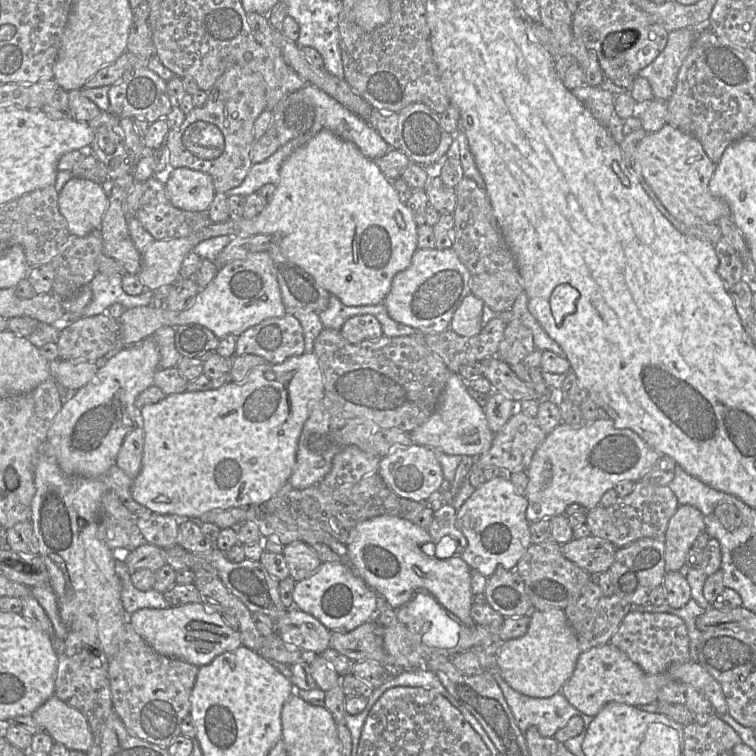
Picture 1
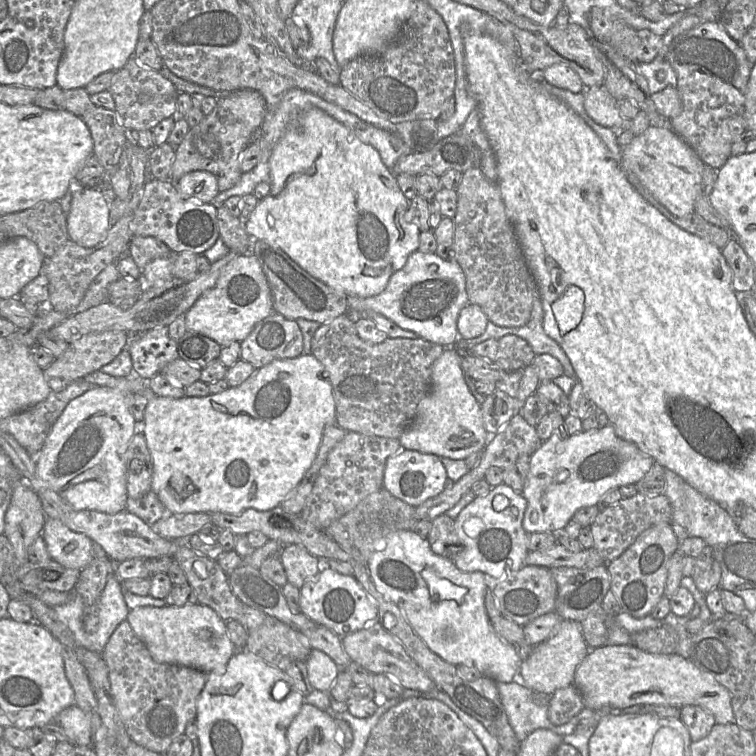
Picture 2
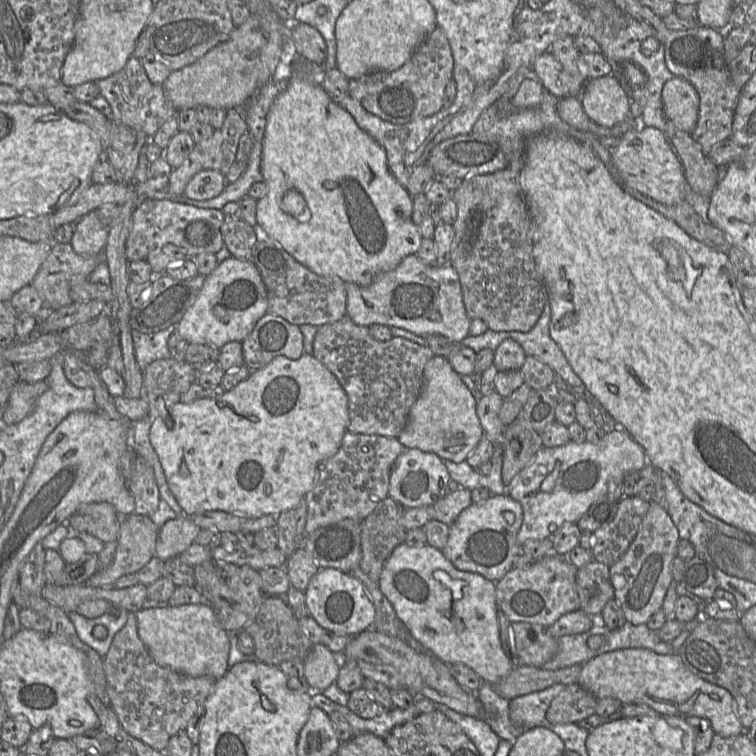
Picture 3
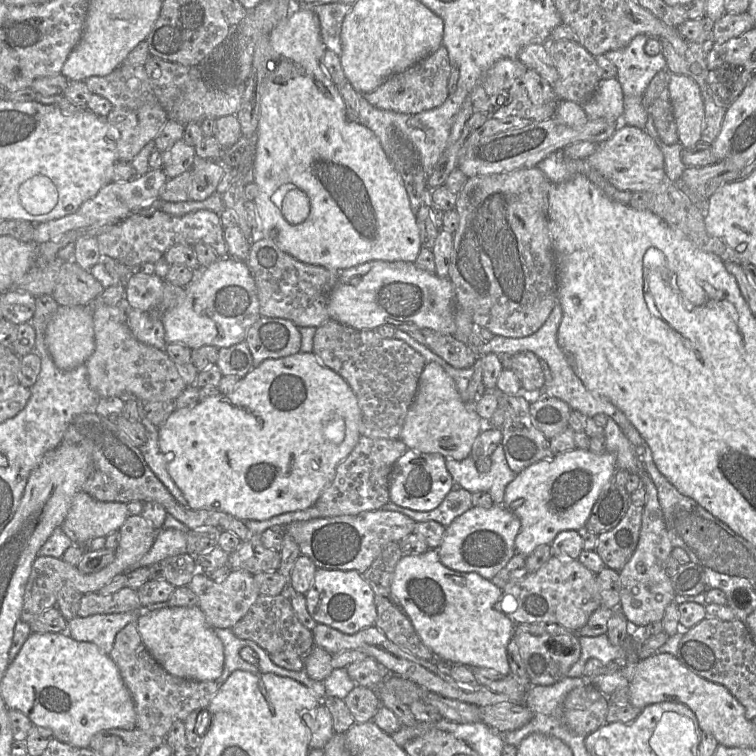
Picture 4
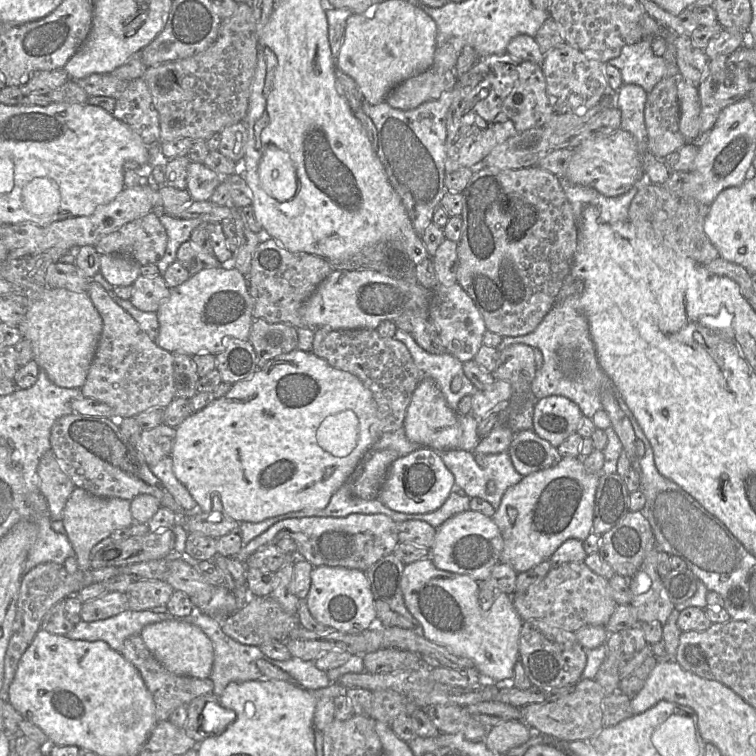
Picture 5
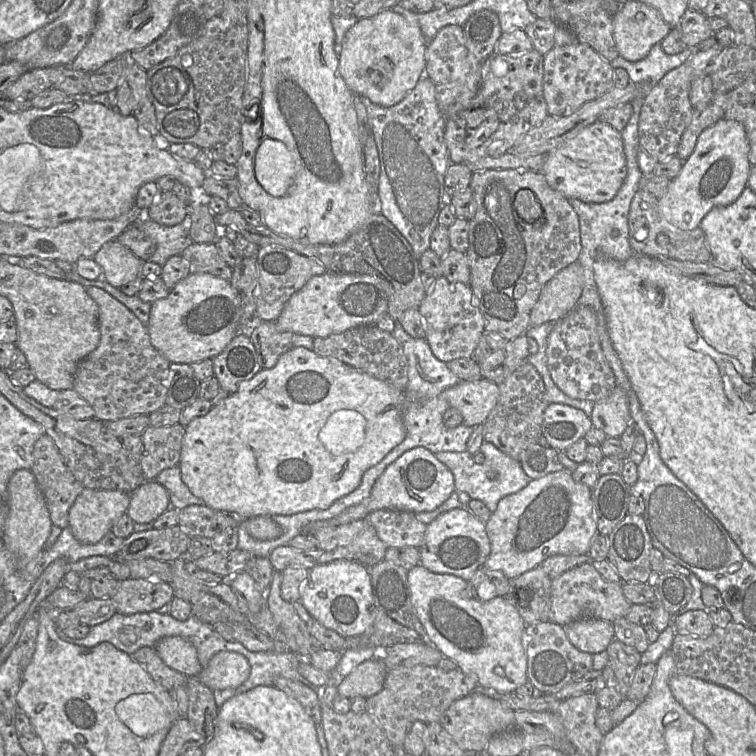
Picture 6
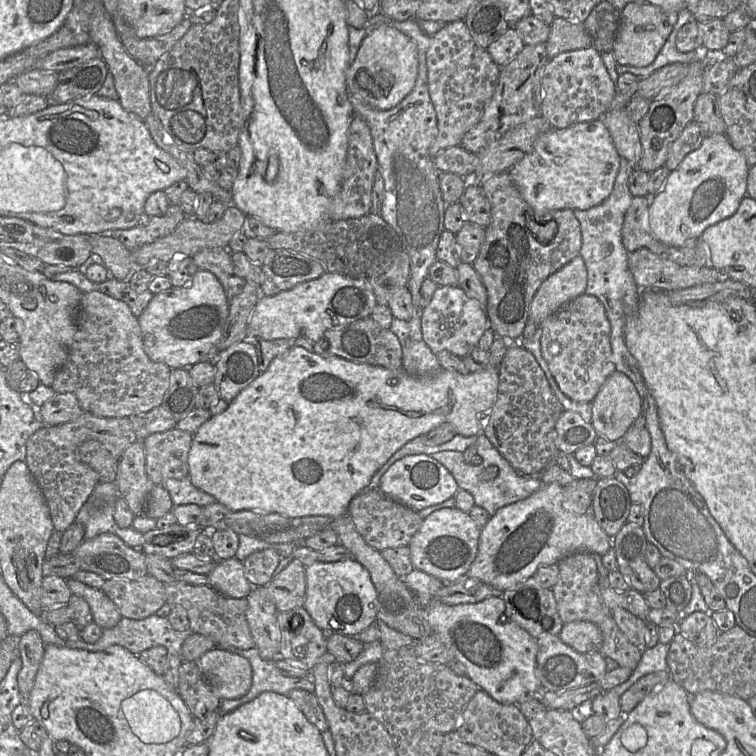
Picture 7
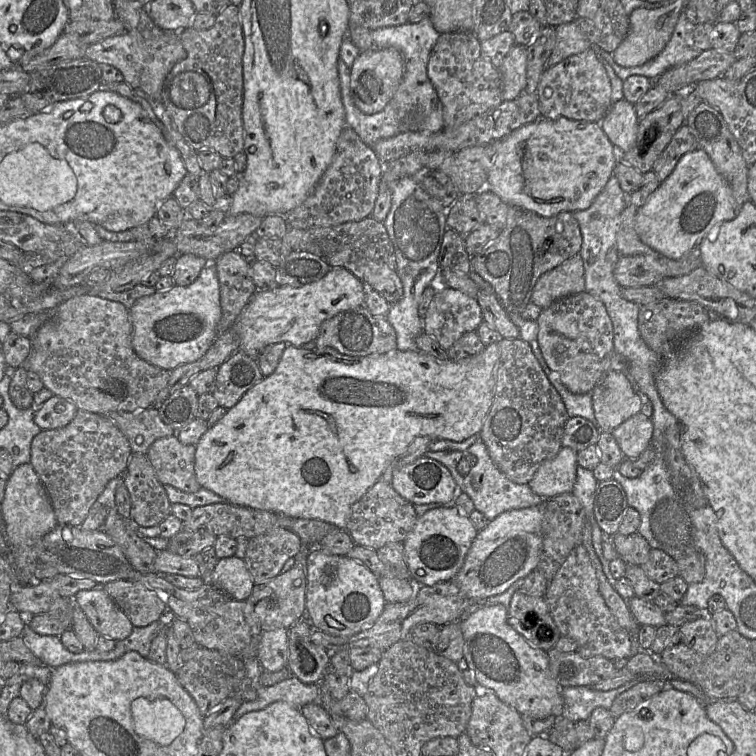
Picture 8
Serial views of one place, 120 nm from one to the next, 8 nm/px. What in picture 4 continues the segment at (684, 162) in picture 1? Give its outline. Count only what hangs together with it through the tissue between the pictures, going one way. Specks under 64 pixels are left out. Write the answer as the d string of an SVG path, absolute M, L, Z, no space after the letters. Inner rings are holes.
M620 124L614 134L599 143L596 151L586 160L612 186L621 191L647 191L668 179L660 148L644 129L634 126Z

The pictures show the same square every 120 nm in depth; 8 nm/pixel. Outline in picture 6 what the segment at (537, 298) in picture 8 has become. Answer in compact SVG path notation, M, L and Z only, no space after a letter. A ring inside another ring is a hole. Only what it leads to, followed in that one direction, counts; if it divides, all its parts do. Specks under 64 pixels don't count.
M578 261L560 270L540 292L530 314L530 327L557 322L576 307L583 289L583 268Z

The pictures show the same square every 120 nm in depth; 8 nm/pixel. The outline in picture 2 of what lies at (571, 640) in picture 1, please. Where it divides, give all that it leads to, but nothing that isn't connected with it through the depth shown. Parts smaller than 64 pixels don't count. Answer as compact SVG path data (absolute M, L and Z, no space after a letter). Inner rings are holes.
M561 619L555 632L547 640L534 646L530 654L522 660L518 678L533 692L551 696L557 689L573 683L575 671L589 651L580 623Z

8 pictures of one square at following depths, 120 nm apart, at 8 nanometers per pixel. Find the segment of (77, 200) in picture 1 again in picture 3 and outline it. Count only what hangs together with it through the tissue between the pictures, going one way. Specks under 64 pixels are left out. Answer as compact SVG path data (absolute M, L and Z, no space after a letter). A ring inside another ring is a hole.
M97 209L81 217L74 226L71 239L73 250L80 255L96 256L103 253L109 228L100 220Z

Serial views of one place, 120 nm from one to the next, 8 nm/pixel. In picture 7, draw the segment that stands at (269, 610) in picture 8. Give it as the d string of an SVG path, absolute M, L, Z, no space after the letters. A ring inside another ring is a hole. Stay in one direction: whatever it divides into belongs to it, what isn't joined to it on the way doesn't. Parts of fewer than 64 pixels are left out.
M293 559L266 586L277 611L302 607L306 593L305 566L299 560Z

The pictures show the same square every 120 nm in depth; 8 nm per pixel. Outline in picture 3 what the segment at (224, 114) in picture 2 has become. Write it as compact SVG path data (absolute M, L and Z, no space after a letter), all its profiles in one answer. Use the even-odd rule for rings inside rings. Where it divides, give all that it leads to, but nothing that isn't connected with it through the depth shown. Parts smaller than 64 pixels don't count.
M235 108L227 110L222 127L215 129L213 135L207 141L201 141L200 143L195 144L193 150L181 166L172 171L167 186L168 191L176 196L184 195L183 193L187 183L195 174L202 170L216 170L225 176L235 162L239 140L245 132L249 132L249 130L244 117L244 112L241 109Z

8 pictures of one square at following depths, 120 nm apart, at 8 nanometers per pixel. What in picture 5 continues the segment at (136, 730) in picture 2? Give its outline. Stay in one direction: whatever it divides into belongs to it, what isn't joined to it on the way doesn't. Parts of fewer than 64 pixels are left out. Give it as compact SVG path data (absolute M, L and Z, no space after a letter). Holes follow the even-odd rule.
M132 635L125 639L121 651L123 657L132 663L151 693L155 704L155 719L157 723L169 720L171 713L181 705L188 705L194 698L213 694L214 684L210 678L198 679L175 675L167 671L151 654L140 635Z

